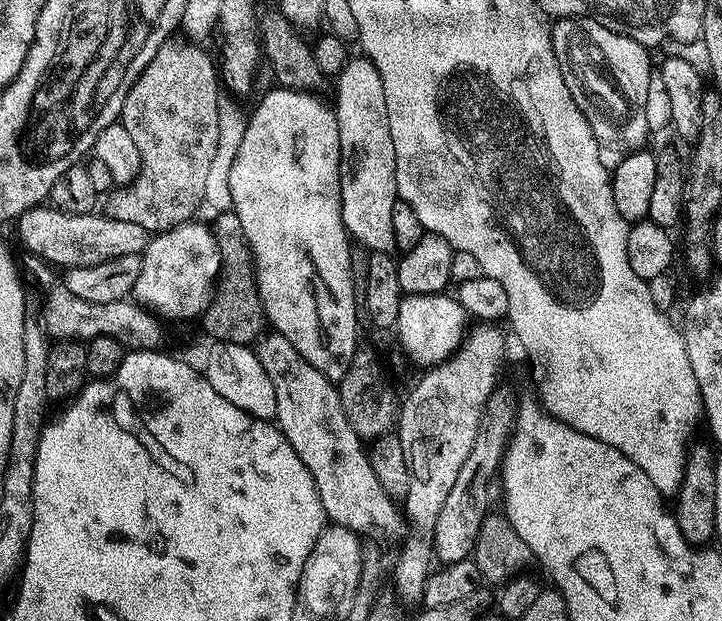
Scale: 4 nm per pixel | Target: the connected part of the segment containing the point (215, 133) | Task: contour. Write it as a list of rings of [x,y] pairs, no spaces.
[[[170,38],[164,43],[163,46],[156,51],[154,58],[150,58],[150,62],[142,70],[142,74],[134,82],[134,86],[130,86],[130,94],[126,94],[126,102],[120,111],[120,120],[123,123],[124,129],[130,133],[130,138],[134,138],[134,142],[138,142],[138,150],[140,151],[140,174],[132,185],[125,187],[124,192],[118,197],[115,194],[107,197],[108,208],[106,208],[107,215],[117,218],[132,217],[132,218],[145,218],[144,216],[152,216],[152,224],[150,228],[153,233],[159,234],[168,232],[172,228],[176,228],[180,224],[189,223],[193,219],[192,216],[196,212],[196,207],[201,207],[204,204],[204,191],[206,190],[206,178],[210,171],[210,162],[214,162],[214,150],[222,147],[220,143],[220,117],[222,109],[220,109],[220,90],[221,85],[218,83],[218,68],[212,60],[199,48],[199,43],[189,42],[187,39],[176,40],[177,38]]]

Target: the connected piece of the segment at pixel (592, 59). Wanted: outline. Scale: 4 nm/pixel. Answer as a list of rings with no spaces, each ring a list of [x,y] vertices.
[[[589,15],[560,18],[552,24],[552,41],[562,78],[598,142],[598,162],[611,170],[630,153],[641,151],[644,139],[649,139],[646,90],[654,64],[648,61],[648,52],[638,41],[604,24]]]

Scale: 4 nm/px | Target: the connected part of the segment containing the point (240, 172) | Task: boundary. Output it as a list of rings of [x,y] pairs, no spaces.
[[[273,87],[273,92],[268,92],[256,104],[256,109],[252,112],[252,117],[246,120],[244,124],[244,133],[242,134],[242,142],[234,148],[234,155],[231,157],[232,165],[230,166],[230,194],[232,195],[232,211],[236,213],[238,222],[242,222],[242,230],[246,230],[246,238],[248,239],[248,247],[251,248],[254,257],[254,267],[256,270],[256,285],[260,291],[260,301],[264,307],[264,315],[267,323],[271,325],[274,332],[286,338],[290,342],[290,346],[294,346],[294,350],[298,350],[298,354],[302,354],[302,358],[306,358],[306,362],[310,362],[310,366],[314,366],[314,370],[322,373],[327,380],[339,382],[346,374],[346,370],[350,366],[350,362],[354,359],[358,351],[356,345],[356,308],[358,312],[358,297],[354,290],[354,282],[352,281],[352,261],[354,259],[353,245],[350,243],[348,232],[344,228],[344,219],[342,218],[342,198],[340,197],[340,139],[338,138],[338,122],[336,121],[336,113],[331,107],[328,108],[319,100],[319,95],[309,94],[306,92],[294,92],[290,88]]]

